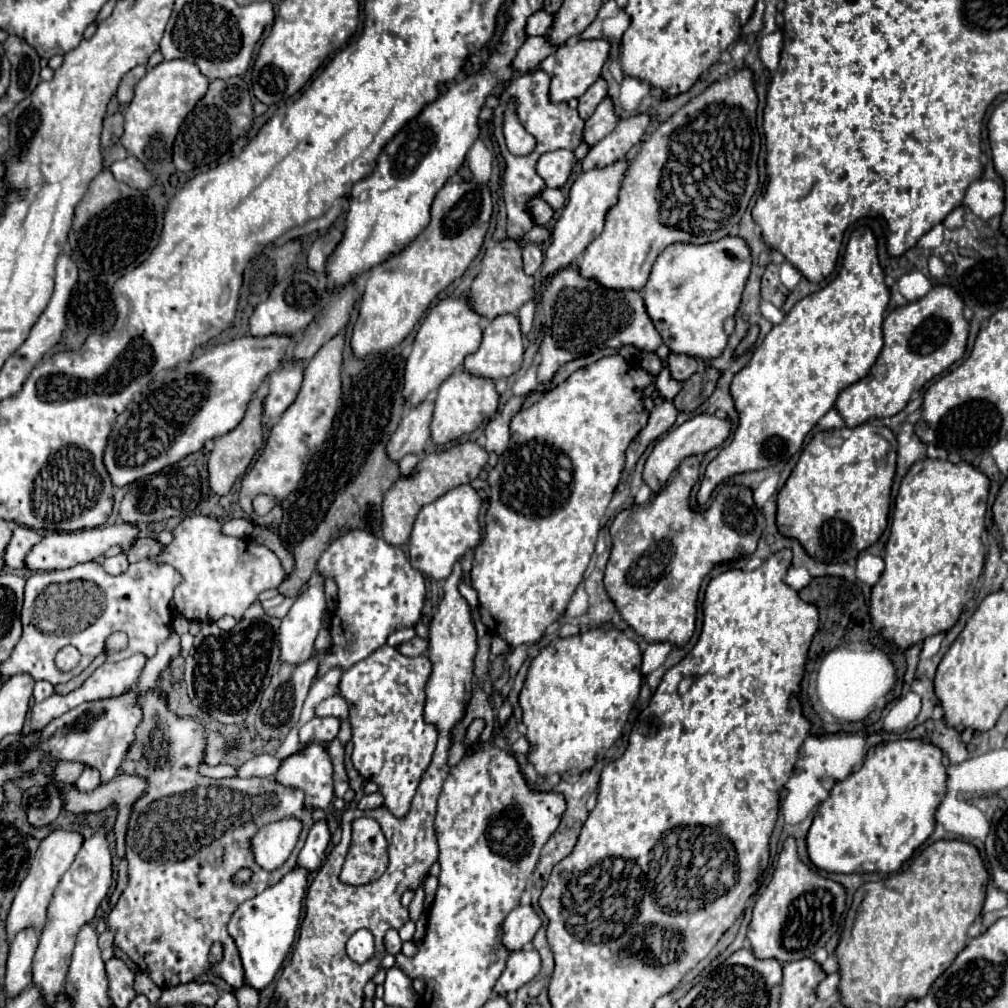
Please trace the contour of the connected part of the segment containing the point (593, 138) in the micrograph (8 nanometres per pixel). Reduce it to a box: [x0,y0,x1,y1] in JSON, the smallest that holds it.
[582,97,618,147]

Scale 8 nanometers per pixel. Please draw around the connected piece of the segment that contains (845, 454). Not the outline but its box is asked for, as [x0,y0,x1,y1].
[778,423,896,561]

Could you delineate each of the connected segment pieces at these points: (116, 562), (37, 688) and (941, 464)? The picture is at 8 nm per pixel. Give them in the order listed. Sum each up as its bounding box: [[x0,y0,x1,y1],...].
[[102,553,128,575],[34,681,54,701],[870,459,990,649]]

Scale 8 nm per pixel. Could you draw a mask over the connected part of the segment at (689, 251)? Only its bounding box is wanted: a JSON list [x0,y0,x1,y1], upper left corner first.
[644,237,750,361]

